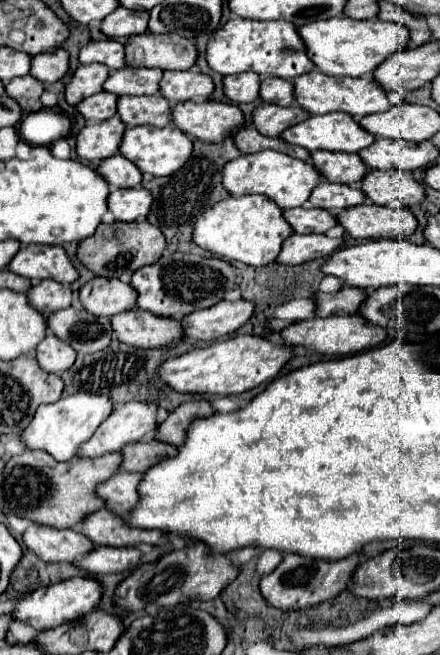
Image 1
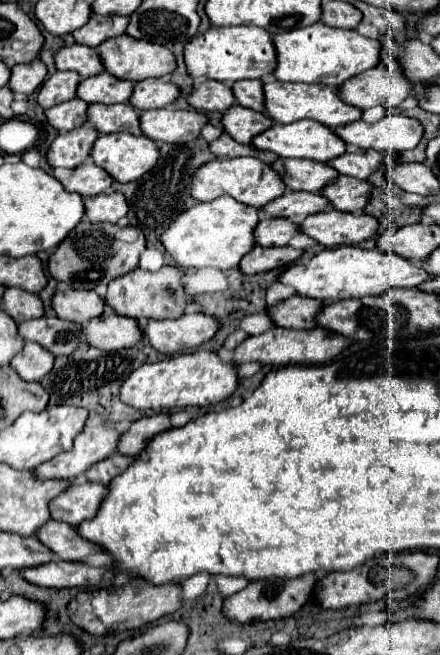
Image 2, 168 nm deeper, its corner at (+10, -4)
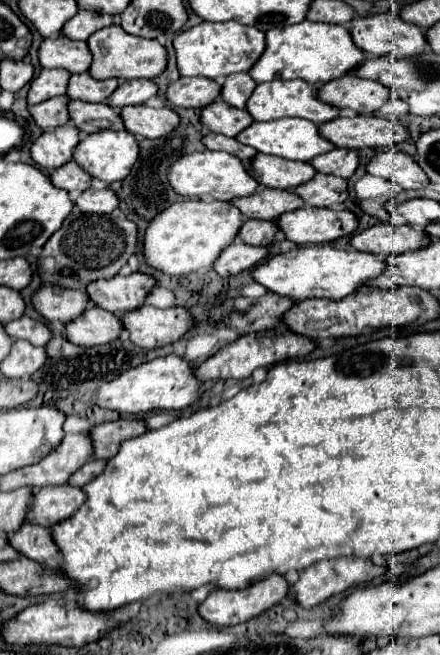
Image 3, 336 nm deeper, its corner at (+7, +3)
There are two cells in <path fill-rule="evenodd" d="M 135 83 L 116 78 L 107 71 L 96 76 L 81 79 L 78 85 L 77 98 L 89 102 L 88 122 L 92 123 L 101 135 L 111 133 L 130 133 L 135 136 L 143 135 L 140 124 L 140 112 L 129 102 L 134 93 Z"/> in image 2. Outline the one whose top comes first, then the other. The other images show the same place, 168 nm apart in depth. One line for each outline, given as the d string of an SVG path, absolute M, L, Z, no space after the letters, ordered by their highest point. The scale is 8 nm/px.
M105 71L102 74L81 79L77 98L89 104L129 102L134 93L134 85L132 81L121 80Z
M130 102L90 104L88 122L92 123L101 135L111 133L143 135L140 112Z

